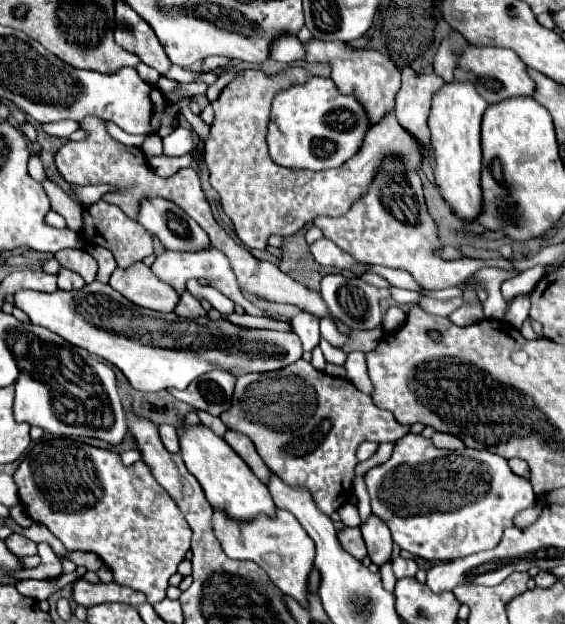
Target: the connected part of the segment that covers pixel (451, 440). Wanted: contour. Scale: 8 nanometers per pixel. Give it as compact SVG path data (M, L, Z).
M434 433L432 441L436 447L442 447L442 449L462 449L464 447L462 439L458 439L456 435L450 435L450 433Z

